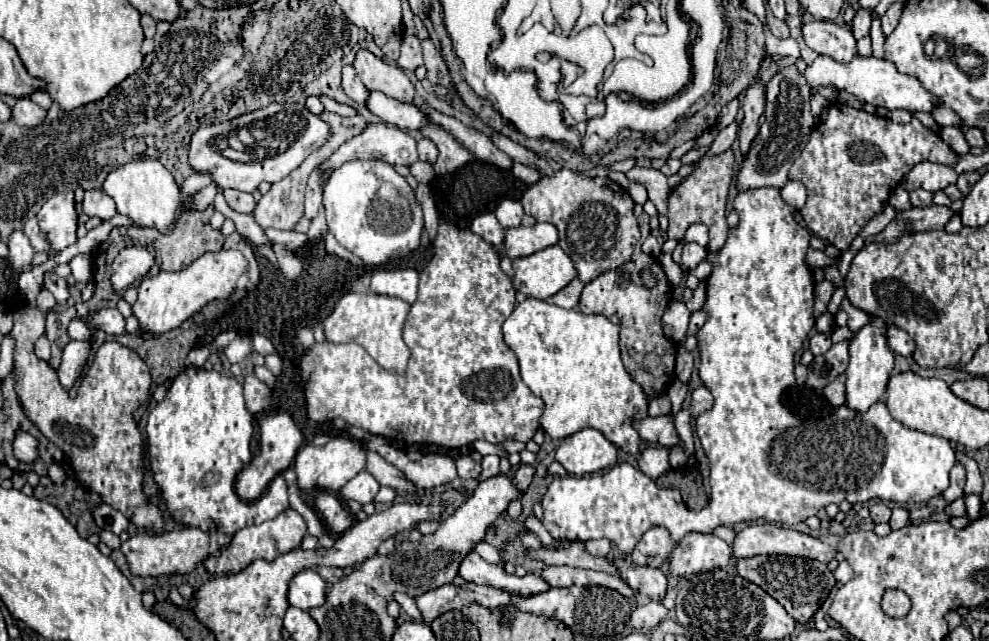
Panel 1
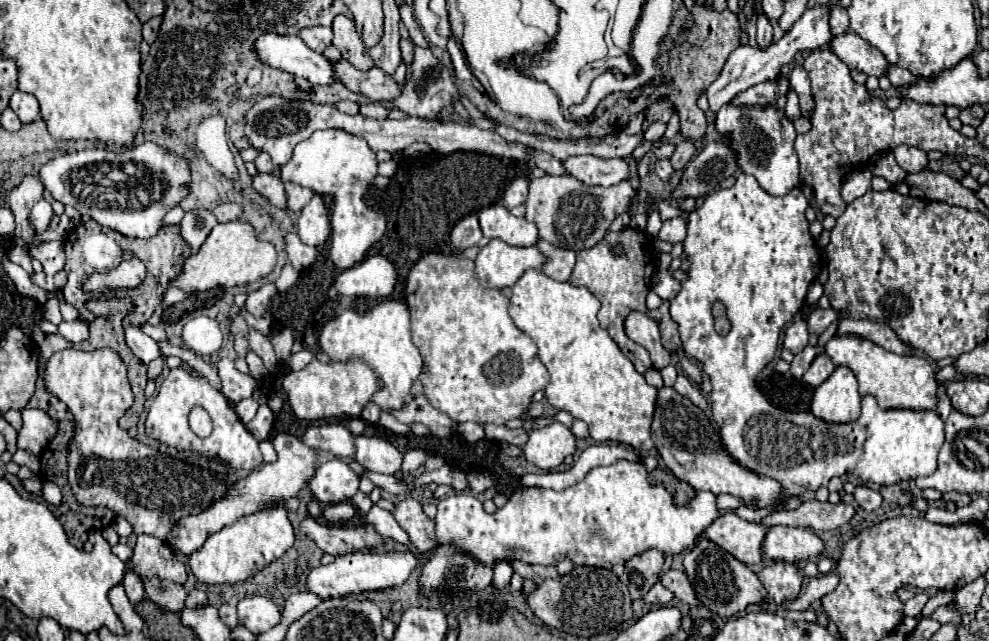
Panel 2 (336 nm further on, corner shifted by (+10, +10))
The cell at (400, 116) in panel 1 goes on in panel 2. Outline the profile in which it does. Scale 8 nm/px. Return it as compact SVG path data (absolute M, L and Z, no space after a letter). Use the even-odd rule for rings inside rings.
M268 32L256 38L252 50L258 54L262 64L302 76L312 84L334 82L332 70L328 70L328 60L304 46L298 36Z

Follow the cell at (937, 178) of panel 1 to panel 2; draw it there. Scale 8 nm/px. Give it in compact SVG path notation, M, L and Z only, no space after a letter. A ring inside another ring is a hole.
M898 146L894 150L894 156L896 156L896 162L902 170L906 172L920 172L928 166L928 158L926 158L926 152L916 148L916 146Z

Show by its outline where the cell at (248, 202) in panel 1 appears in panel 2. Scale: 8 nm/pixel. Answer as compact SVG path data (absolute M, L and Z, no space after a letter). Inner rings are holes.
M256 174L254 176L254 190L270 200L270 204L278 208L286 208L286 192L284 182L274 174Z

